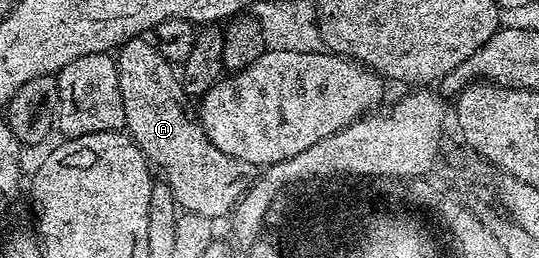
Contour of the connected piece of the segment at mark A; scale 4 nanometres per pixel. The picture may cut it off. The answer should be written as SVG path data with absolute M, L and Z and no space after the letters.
M146 38L127 40L115 55L117 74L119 75L119 91L123 98L126 130L133 141L144 151L152 166L160 167L164 182L172 189L178 206L186 212L207 215L214 219L226 218L244 196L248 188L257 178L258 168L251 163L243 163L223 153L209 140L200 122L189 113L189 98L185 93L184 82L175 73L176 68L168 62L157 47Z

